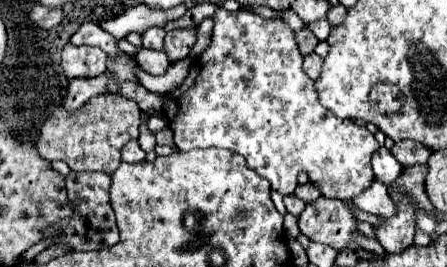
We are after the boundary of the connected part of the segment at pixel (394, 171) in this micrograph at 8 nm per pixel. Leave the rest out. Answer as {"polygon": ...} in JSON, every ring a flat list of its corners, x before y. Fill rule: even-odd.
{"polygon":[[380,147,380,149,374,153,374,157,372,157,372,167,374,167,376,181,384,183,390,195,396,193,396,191,400,191,400,189,394,187,394,183,396,183,396,179,400,177,400,173,402,173,404,167,394,159,394,155,392,155,386,147]]}

